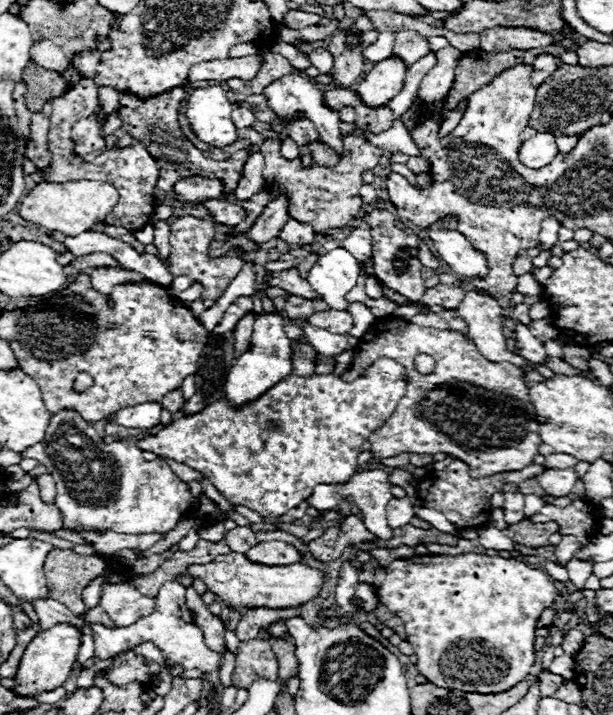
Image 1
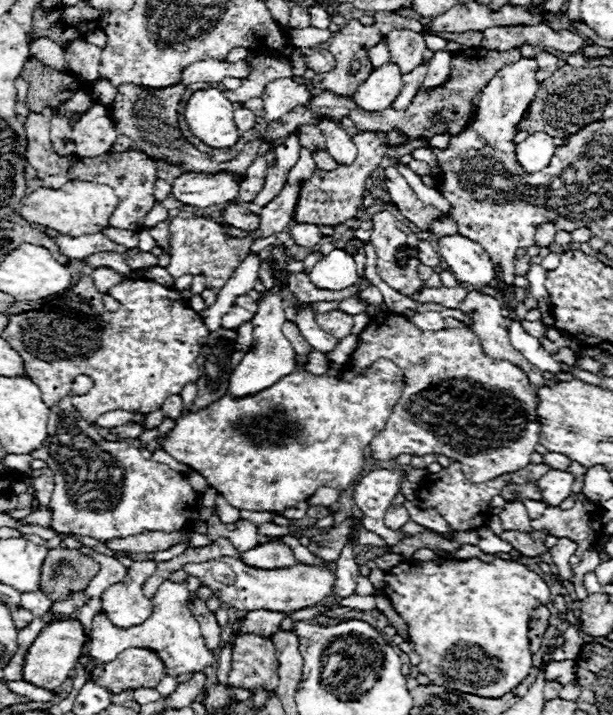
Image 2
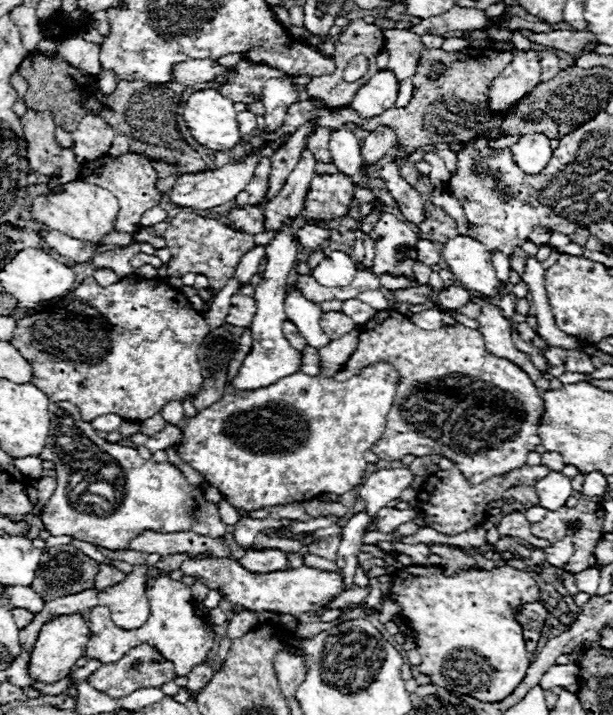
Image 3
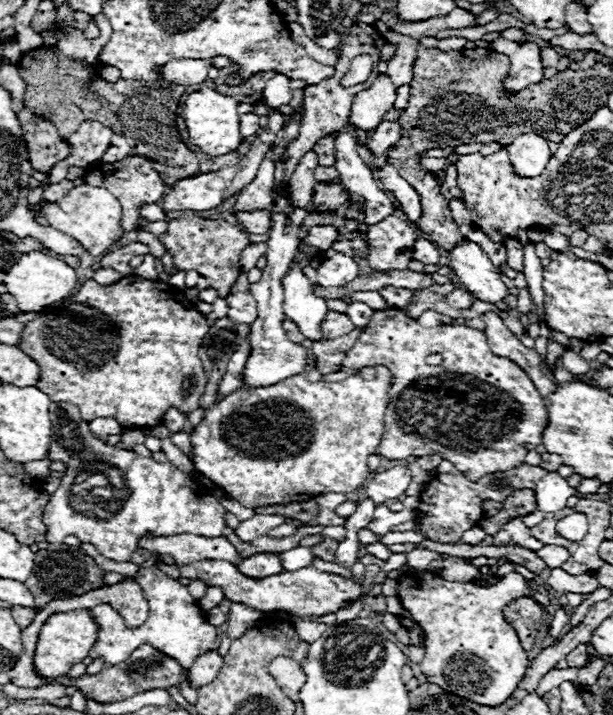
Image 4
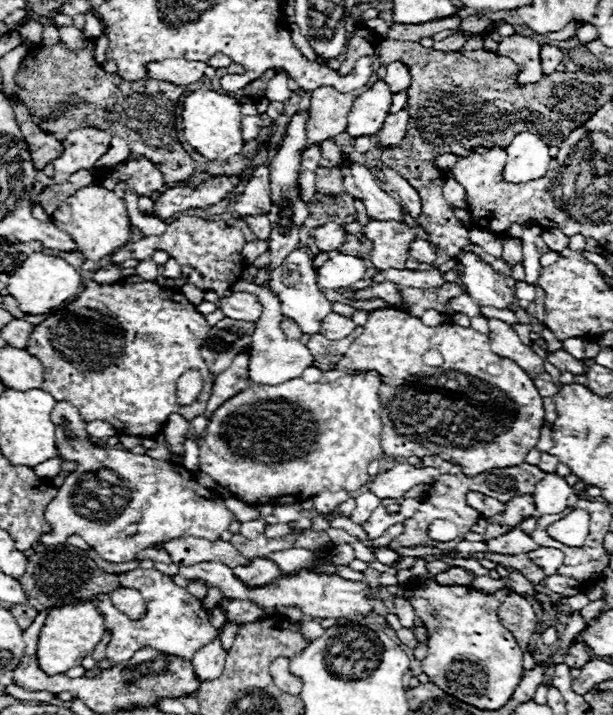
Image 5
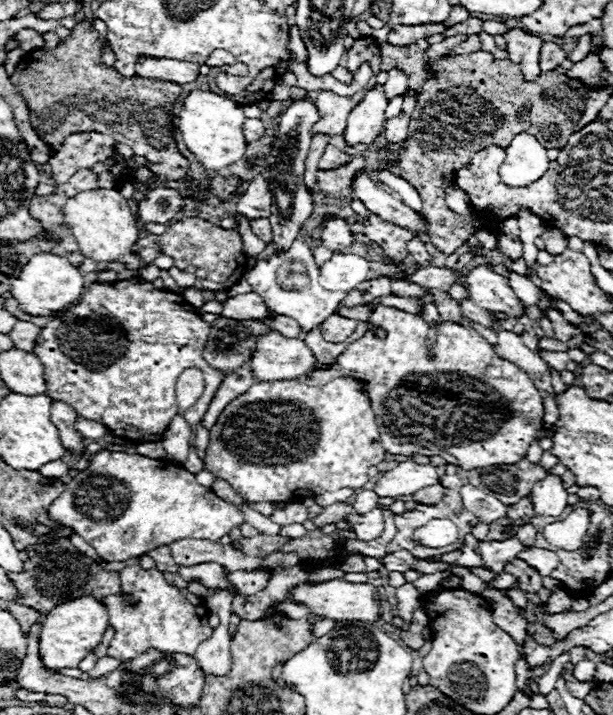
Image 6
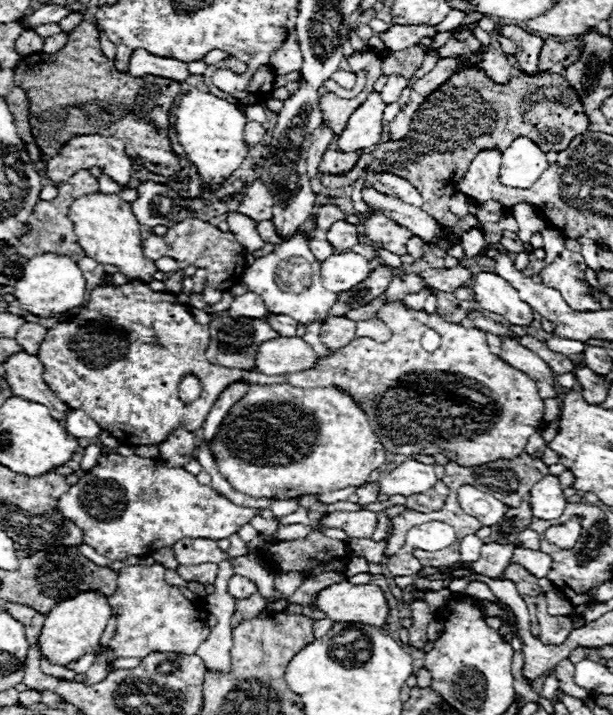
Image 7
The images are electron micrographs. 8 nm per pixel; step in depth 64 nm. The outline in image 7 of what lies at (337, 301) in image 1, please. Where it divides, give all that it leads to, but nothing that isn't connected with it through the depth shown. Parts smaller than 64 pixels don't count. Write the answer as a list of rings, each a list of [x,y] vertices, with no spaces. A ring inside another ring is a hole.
[[[356,252],[332,254],[322,262],[320,274],[326,290],[344,292],[370,276],[370,262]]]

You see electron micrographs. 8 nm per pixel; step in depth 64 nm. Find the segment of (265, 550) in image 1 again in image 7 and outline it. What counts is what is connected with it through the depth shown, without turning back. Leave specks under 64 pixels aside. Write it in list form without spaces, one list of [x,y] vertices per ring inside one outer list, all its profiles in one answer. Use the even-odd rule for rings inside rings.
[[[234,574],[234,576],[230,578],[230,582],[228,582],[228,594],[234,596],[236,600],[248,598],[248,596],[254,594],[254,592],[256,592],[256,586],[254,586],[250,580],[246,580],[244,576]]]

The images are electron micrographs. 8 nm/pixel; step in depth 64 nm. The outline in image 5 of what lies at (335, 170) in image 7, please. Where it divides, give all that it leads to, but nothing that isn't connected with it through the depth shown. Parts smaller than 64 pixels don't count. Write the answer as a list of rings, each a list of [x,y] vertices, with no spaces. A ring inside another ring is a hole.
[[[330,140],[322,142],[322,156],[320,156],[320,168],[334,168],[344,160],[344,154],[338,150],[338,146]]]

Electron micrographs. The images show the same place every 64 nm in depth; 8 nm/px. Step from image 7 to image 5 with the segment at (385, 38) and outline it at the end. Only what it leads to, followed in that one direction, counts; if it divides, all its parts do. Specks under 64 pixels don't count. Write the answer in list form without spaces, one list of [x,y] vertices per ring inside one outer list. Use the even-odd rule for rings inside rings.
[[[448,16],[446,20],[432,20],[426,24],[392,24],[390,40],[398,42],[420,42],[420,38],[432,38],[442,30],[456,30],[460,26],[458,16]]]

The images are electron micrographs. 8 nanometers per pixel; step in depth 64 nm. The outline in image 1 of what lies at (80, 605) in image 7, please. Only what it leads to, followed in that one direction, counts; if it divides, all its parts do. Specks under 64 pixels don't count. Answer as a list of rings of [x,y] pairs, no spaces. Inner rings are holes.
[[[56,624],[48,630],[42,630],[28,644],[28,648],[20,660],[18,678],[14,678],[18,682],[18,686],[14,688],[14,692],[20,696],[32,696],[36,692],[48,692],[48,690],[62,686],[64,680],[68,678],[68,674],[72,672],[74,662],[78,658],[78,650],[82,644],[80,638],[82,638],[82,632],[72,624]]]

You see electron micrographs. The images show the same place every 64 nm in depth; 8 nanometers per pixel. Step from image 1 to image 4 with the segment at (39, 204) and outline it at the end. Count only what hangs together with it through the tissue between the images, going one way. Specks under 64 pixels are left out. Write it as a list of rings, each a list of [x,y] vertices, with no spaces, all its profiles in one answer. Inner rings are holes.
[[[90,184],[76,186],[72,188],[72,192],[68,192],[68,196],[58,200],[58,204],[44,204],[42,214],[46,216],[50,226],[66,232],[68,236],[74,236],[74,240],[78,240],[94,258],[108,254],[110,246],[114,246],[124,236],[124,230],[120,226],[122,206],[118,198],[114,198],[106,188]]]

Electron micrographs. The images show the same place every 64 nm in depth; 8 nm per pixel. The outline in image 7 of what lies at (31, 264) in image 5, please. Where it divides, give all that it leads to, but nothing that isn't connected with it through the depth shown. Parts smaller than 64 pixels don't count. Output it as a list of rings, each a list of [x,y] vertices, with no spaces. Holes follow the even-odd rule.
[[[38,254],[34,256],[26,268],[22,280],[16,282],[14,296],[22,304],[24,310],[28,310],[34,316],[40,318],[52,318],[66,312],[72,312],[74,308],[80,308],[86,302],[86,280],[82,276],[82,270],[76,262],[72,262],[66,256],[58,254]]]

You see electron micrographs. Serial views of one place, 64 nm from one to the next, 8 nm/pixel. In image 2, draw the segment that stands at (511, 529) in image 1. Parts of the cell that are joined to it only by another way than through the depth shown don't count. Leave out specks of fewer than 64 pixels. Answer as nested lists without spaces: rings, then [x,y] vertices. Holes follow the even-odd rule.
[[[502,532],[502,540],[508,542],[512,548],[516,548],[520,554],[536,558],[542,556],[542,542],[546,534],[542,532],[530,532],[530,534],[520,534],[520,532]]]

